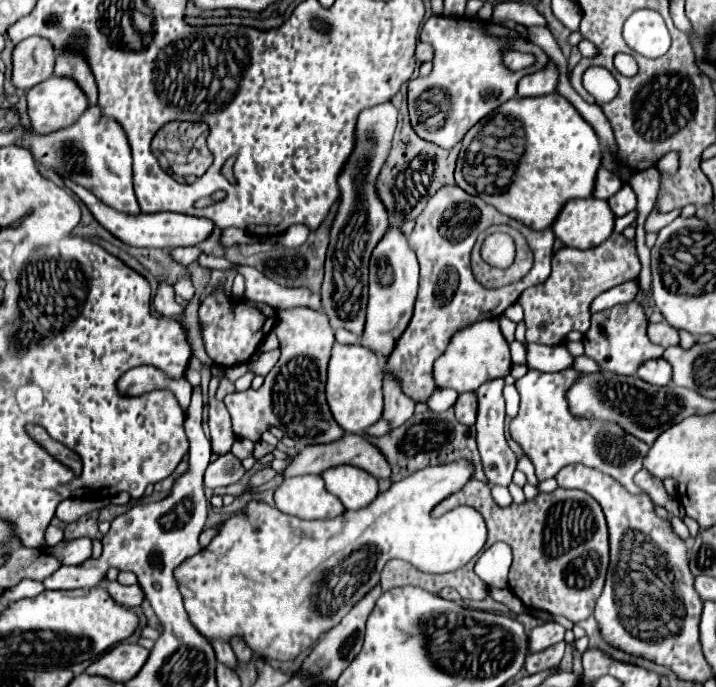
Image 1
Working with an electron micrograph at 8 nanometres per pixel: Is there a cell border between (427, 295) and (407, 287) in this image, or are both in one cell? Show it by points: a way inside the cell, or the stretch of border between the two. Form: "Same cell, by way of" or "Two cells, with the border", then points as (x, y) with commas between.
Two cells, with the border (397, 342), (408, 328), (413, 317), (419, 287), (419, 263), (416, 254), (412, 251), (411, 246), (408, 245), (407, 238)

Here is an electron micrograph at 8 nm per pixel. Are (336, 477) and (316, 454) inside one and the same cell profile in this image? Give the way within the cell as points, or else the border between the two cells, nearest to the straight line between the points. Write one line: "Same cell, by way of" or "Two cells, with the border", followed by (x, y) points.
Two cells, with the border (321, 474), (321, 472), (336, 467), (336, 465), (350, 464), (360, 467), (360, 469), (365, 469), (377, 480)

